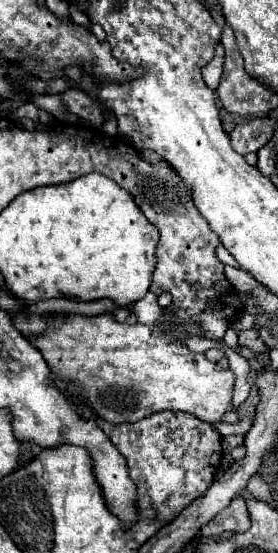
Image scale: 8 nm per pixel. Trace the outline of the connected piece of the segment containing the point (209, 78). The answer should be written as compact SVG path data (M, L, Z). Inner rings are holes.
M219 44L217 50L215 50L215 60L211 60L205 68L203 68L203 80L215 90L219 86L219 78L221 78L221 72L223 72L223 46Z

